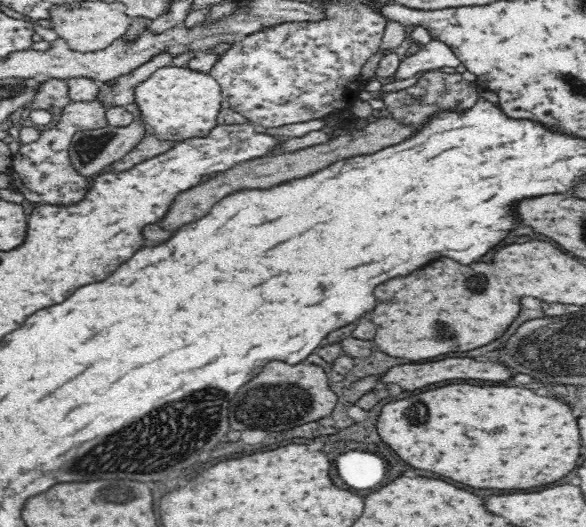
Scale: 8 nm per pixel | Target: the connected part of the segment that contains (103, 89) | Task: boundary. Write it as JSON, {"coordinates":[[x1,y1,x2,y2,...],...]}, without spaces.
{"coordinates":[[160,52,160,54,152,56,152,60,138,66,136,70,103,83,99,88,97,100,108,109,113,106,124,107,126,104,134,102,135,86,152,76,158,68,172,66,173,58,174,55,169,52]]}

